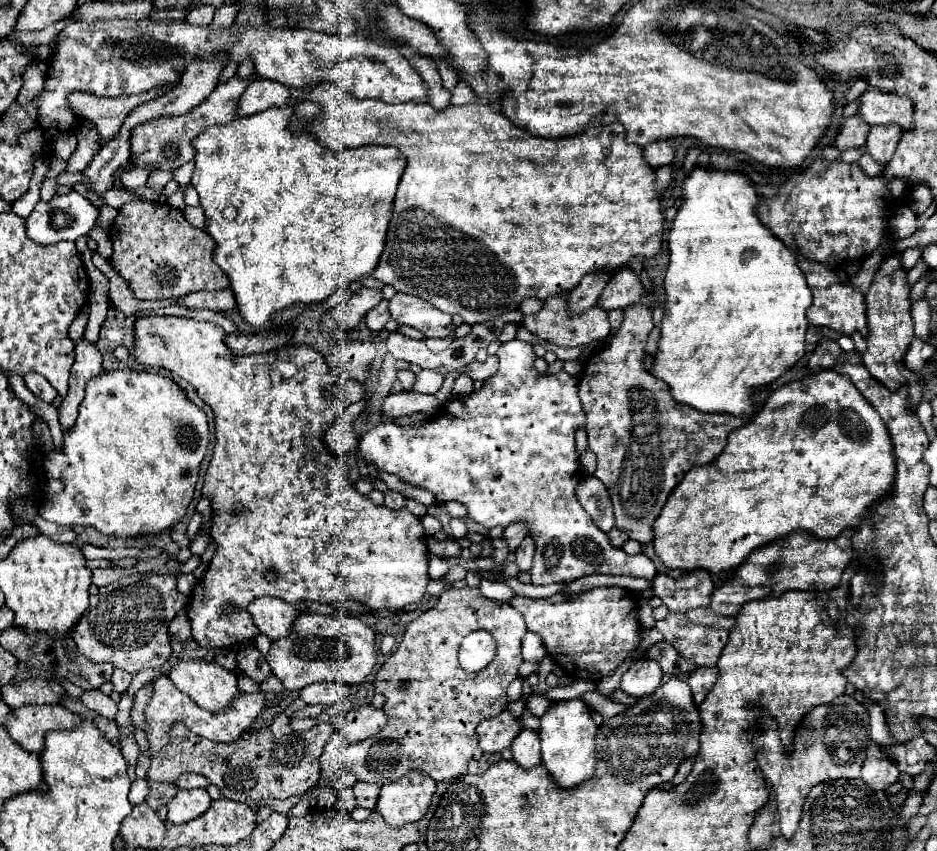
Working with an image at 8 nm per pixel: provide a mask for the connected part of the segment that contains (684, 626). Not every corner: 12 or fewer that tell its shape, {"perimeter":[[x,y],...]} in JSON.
{"perimeter":[[683,612],[655,626],[679,654],[717,666],[729,632]]}

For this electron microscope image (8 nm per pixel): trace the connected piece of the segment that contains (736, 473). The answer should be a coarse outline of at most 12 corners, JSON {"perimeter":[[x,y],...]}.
{"perimeter":[[847,376],[773,390],[655,522],[671,570],[835,538],[895,480]]}

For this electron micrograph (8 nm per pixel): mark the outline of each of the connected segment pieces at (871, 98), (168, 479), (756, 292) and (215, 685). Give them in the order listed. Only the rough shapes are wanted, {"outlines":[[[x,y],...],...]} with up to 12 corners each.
{"outlines":[[[867,88],[859,114],[871,126],[913,130],[909,96]],[[169,378],[89,380],[39,514],[115,538],[183,520],[207,416]],[[695,168],[651,374],[753,418],[811,290],[745,174]],[[179,660],[171,682],[209,712],[239,696],[231,670]]]}

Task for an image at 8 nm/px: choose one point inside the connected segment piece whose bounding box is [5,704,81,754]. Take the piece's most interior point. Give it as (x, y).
(29, 724)

